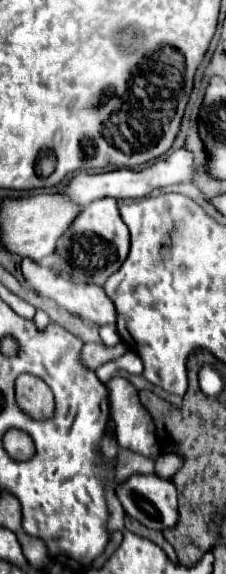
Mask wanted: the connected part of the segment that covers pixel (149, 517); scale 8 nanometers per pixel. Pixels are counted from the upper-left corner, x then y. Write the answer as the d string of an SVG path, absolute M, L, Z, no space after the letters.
M136 474L116 488L126 514L146 528L166 530L178 520L176 486L156 474Z

